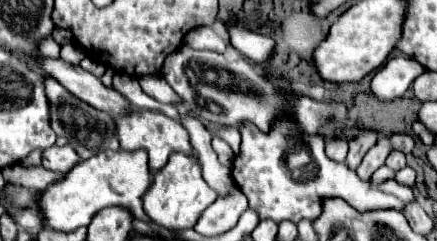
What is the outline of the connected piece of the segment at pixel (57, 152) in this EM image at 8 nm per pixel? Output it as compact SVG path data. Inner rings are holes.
M52 145L50 149L46 149L46 151L42 153L42 167L48 169L48 171L66 173L66 171L70 171L70 167L74 167L78 161L80 161L80 157L78 157L78 153L76 153L70 145L64 145L64 147Z

